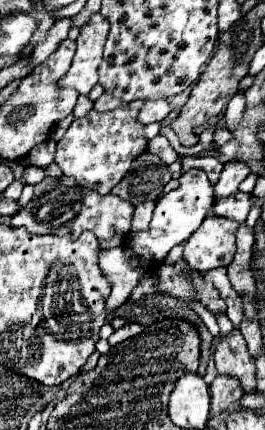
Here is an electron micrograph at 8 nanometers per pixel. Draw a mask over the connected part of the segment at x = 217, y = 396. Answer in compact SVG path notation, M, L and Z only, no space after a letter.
M216 376L210 386L210 398L212 398L212 414L218 414L238 402L242 398L244 390L238 384L236 376Z

